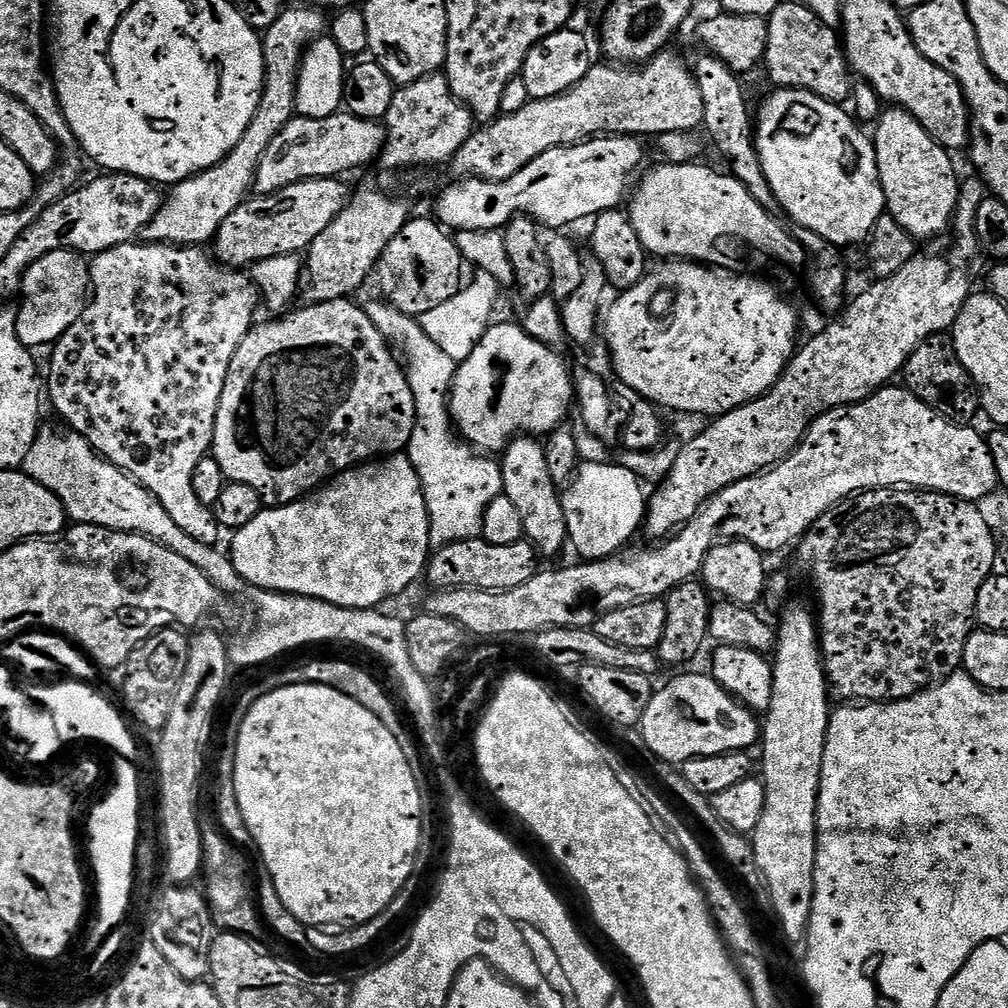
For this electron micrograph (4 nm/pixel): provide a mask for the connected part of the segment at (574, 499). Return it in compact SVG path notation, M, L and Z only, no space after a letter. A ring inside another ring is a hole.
M581 463L571 486L562 492L568 539L571 547L576 547L581 561L607 560L631 545L628 543L632 535L639 528L641 531L646 520L646 492L644 496L643 487L640 477L625 468L623 463Z

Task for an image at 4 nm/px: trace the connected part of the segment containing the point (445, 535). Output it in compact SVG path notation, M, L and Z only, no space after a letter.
M387 302L379 303L367 305L368 317L377 324L389 341L397 340L400 343L399 351L402 356L402 351L404 351L403 359L406 361L410 390L414 394L416 421L414 422L414 434L410 438L406 454L418 474L426 498L428 538L431 547L438 549L444 547L445 544L453 544L459 540L477 539L483 533L484 515L490 502L494 502L494 498L501 496L504 491L500 460L488 454L481 454L454 431L452 414L448 411L448 397L452 391L458 362L454 358L449 358L441 347L430 338L430 334L426 334L426 330L422 330L419 319L402 315L398 309Z

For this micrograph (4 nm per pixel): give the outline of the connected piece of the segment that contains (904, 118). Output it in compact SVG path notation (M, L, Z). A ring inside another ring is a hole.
M895 106L889 107L880 113L880 119L874 125L874 143L876 145L876 165L878 166L878 174L880 175L880 185L884 191L884 203L886 205L887 215L894 218L894 222L898 222L898 226L902 226L902 230L906 230L912 235L912 239L917 242L923 242L923 240L932 240L939 232L944 232L953 227L954 217L956 214L956 204L960 201L960 186L962 183L961 177L956 177L956 168L952 165L949 149L942 147L938 141L935 140L930 133L928 133L917 120L915 120L911 114L909 114L905 108L898 108Z

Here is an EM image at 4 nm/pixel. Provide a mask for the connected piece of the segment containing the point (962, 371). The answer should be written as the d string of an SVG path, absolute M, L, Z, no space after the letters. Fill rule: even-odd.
M941 334L923 340L918 350L910 354L907 364L904 365L902 380L909 392L913 392L919 400L926 402L926 406L930 406L948 420L972 422L976 412L978 416L981 411L982 405L976 383L970 378L966 366L962 366L954 350L951 335Z

